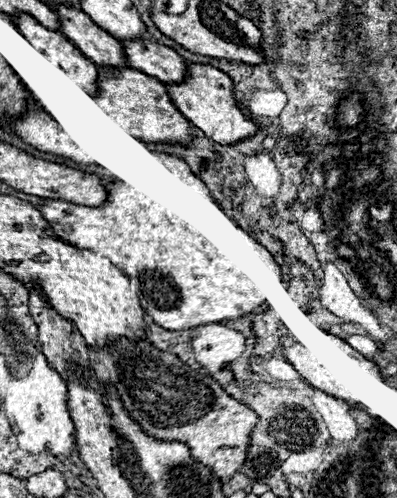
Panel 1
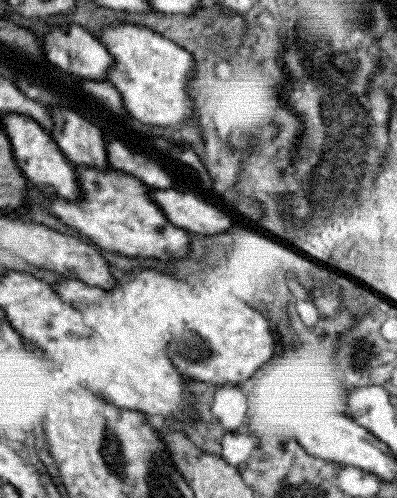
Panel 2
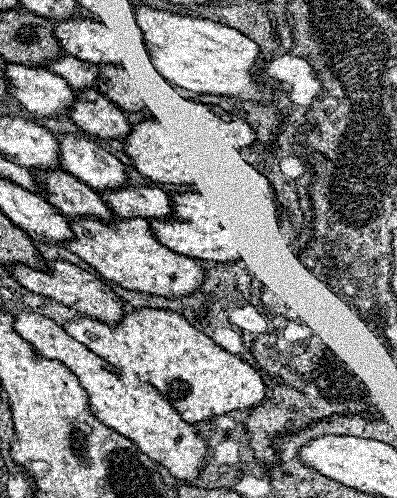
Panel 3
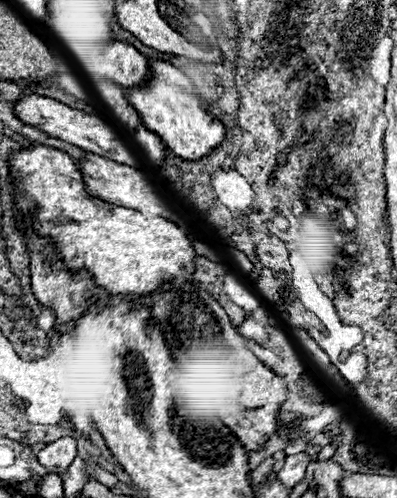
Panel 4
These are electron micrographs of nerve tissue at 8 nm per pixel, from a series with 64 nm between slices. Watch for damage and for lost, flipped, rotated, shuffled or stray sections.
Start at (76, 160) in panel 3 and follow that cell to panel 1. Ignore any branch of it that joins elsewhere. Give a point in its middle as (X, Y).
(104, 5)

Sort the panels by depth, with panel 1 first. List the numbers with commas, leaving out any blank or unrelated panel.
1, 4, 2, 3

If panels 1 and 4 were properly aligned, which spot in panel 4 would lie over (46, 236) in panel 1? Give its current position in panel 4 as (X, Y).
(71, 189)

